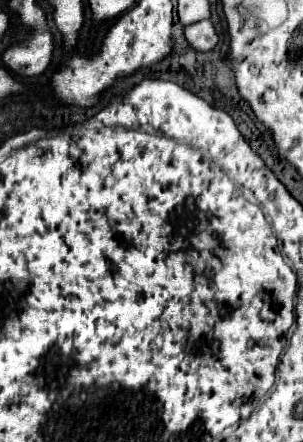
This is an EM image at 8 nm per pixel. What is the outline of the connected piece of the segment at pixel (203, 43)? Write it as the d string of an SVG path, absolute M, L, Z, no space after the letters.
M208 19L184 27L184 37L186 37L186 41L190 43L192 49L202 51L202 53L210 51L218 43L216 29L214 29L214 25Z

